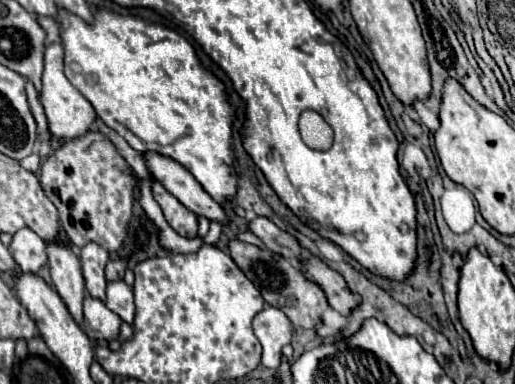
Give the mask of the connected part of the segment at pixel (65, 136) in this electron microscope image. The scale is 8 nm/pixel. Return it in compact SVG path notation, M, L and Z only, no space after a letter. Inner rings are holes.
M50 44L44 50L44 72L42 72L42 96L40 102L46 110L48 116L48 124L50 124L50 132L52 132L52 146L58 148L62 142L74 138L74 136L82 136L86 134L94 120L96 120L96 112L92 108L92 104L70 84L70 80L64 76L64 48L62 44Z

